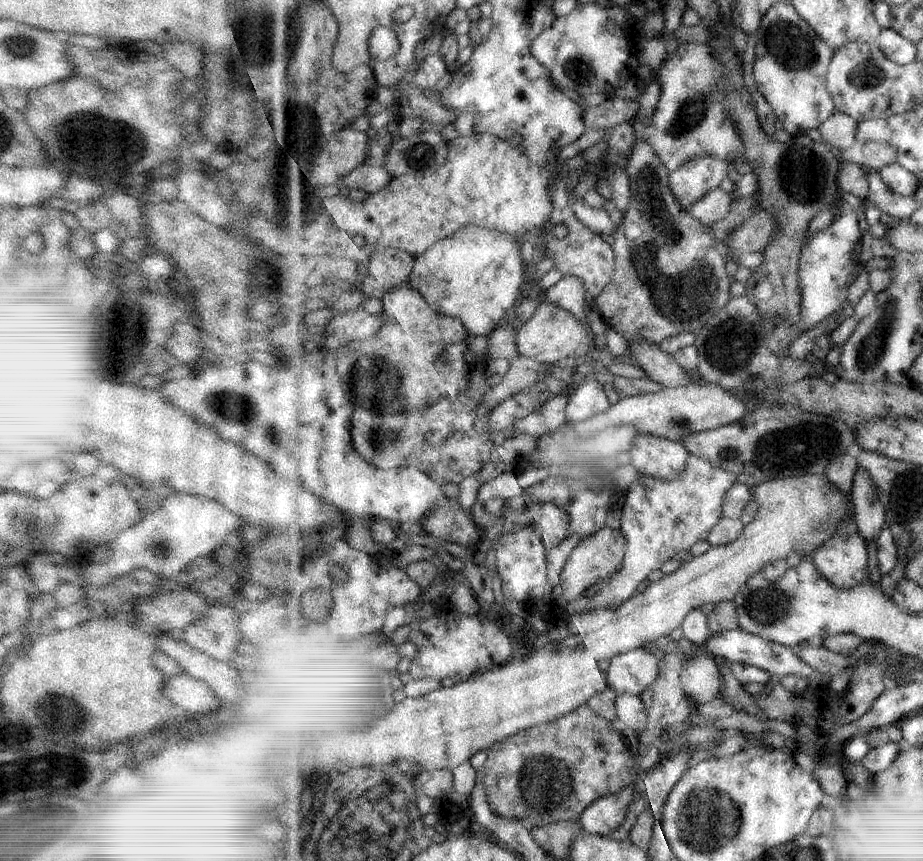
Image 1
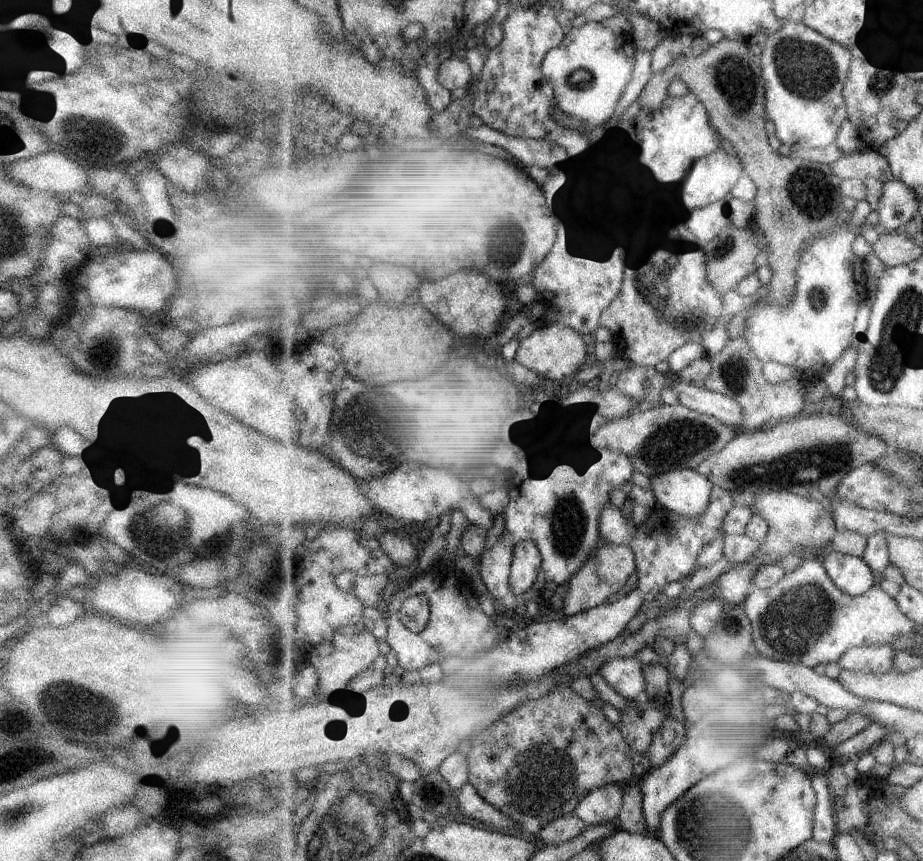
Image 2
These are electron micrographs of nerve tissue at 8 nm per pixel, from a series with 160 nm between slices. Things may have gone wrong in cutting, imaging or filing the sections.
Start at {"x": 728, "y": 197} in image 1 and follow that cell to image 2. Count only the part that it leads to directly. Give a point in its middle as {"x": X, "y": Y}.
{"x": 707, "y": 223}

